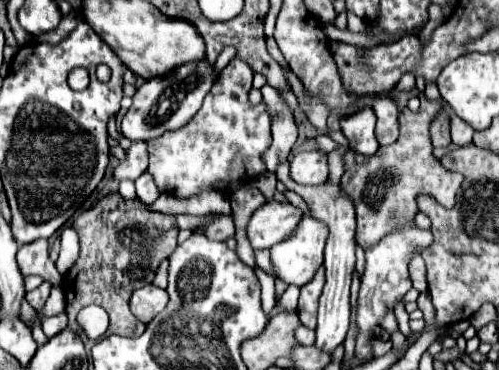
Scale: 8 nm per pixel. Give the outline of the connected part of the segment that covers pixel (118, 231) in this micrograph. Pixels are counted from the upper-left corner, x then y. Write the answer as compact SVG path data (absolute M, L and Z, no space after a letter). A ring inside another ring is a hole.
M109 193L99 199L93 209L81 213L71 227L79 235L81 255L63 275L69 327L73 329L73 319L83 307L97 303L109 313L107 335L139 337L145 331L145 323L133 317L129 311L129 299L137 287L151 283L159 263L173 253L179 233L175 217L147 209L139 199L125 201L121 193ZM121 239L127 239L127 247Z

